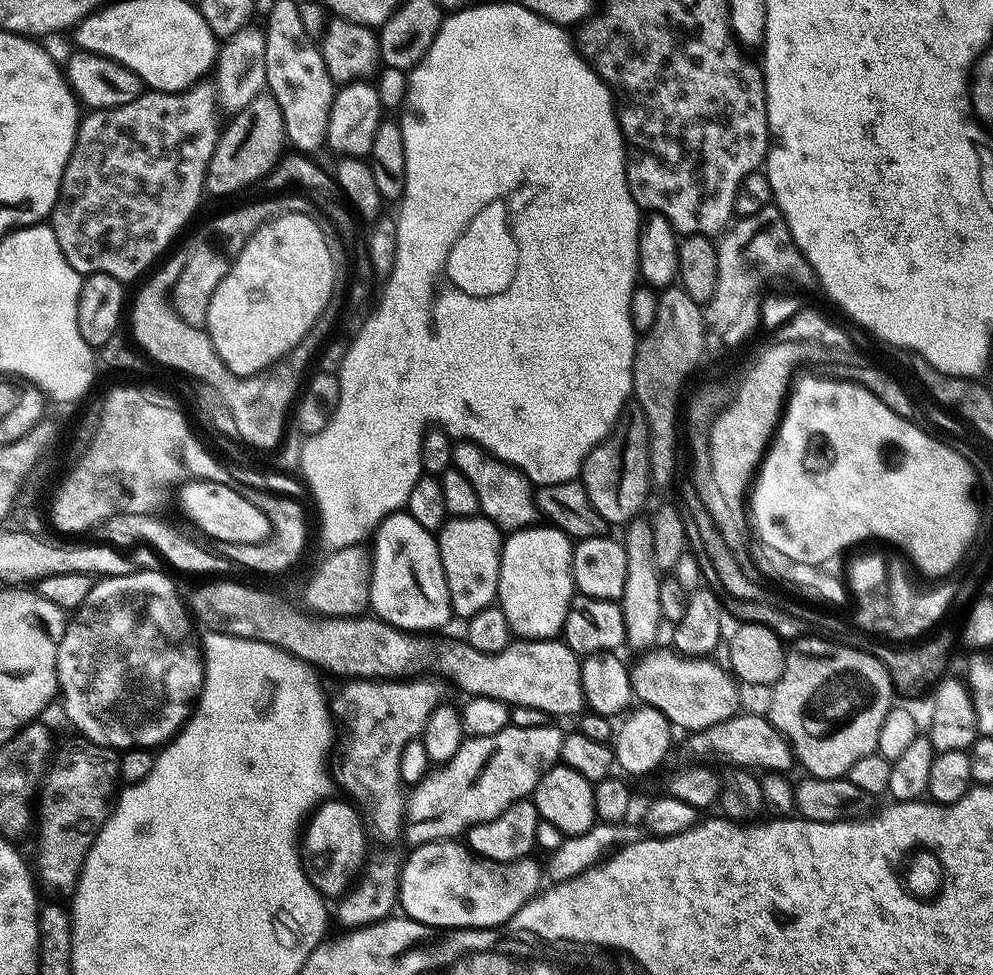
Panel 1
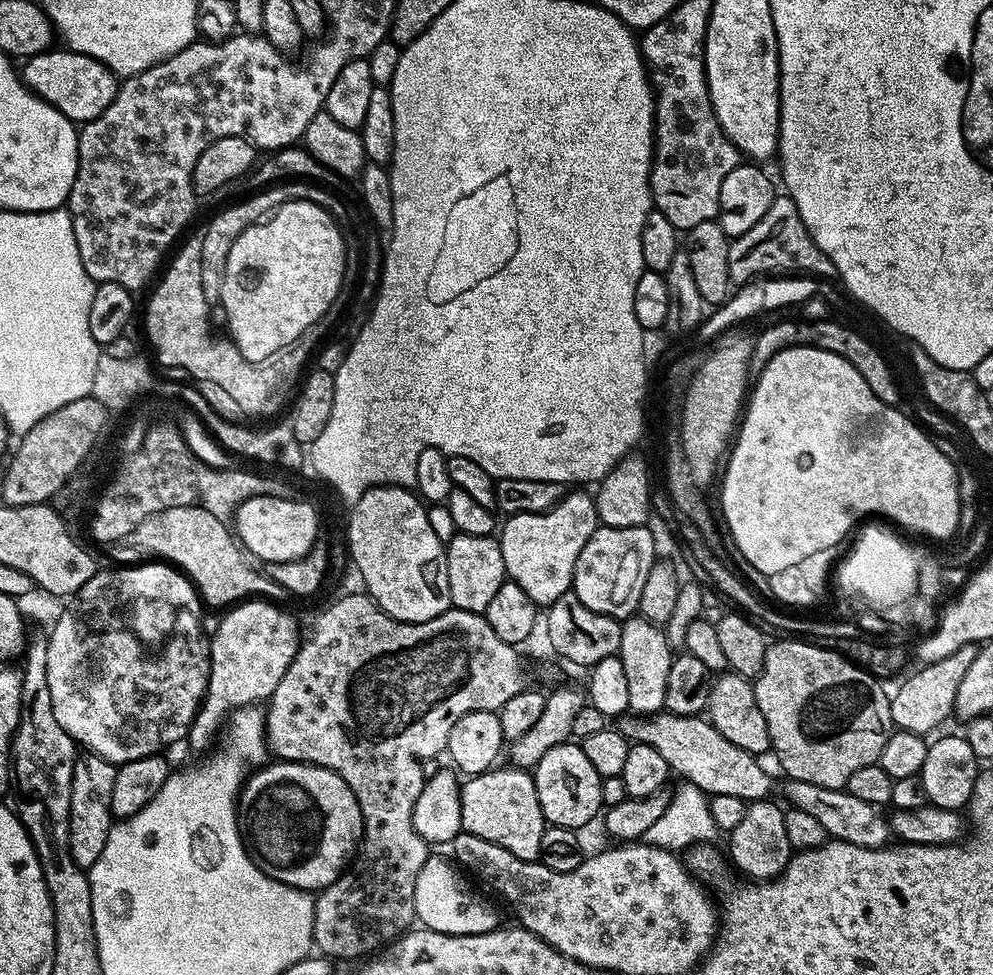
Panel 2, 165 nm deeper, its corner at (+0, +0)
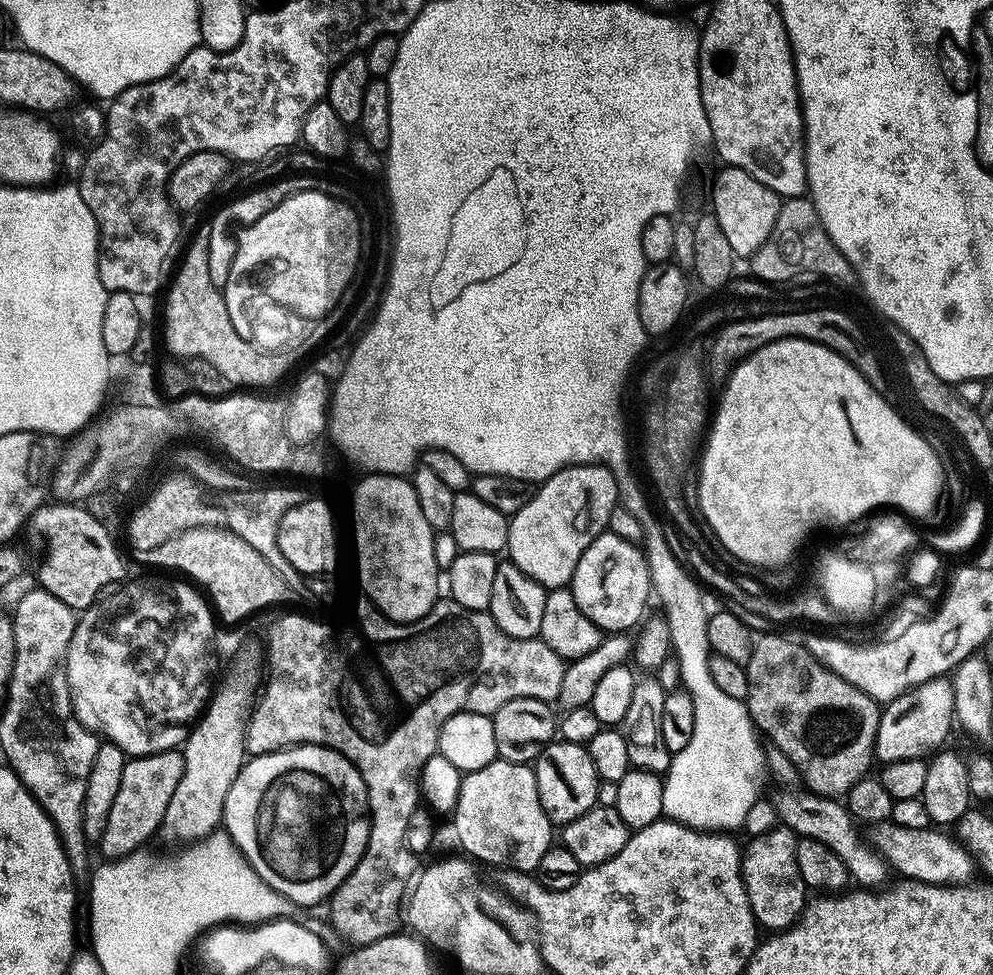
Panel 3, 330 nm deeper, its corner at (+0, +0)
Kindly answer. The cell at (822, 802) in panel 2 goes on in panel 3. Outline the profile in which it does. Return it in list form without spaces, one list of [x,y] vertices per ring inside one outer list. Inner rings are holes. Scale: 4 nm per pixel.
[[[885,822],[875,829],[876,840],[874,844],[881,852],[881,855],[888,861],[893,869],[901,872],[902,877],[912,882],[922,884],[946,884],[949,886],[964,886],[969,883],[972,876],[972,864],[974,868],[974,856],[971,851],[955,835],[947,836],[947,831],[937,830],[935,827],[924,829],[904,829],[902,826]]]

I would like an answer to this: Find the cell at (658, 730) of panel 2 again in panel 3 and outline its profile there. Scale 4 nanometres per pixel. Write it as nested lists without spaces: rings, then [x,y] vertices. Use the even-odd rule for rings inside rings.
[[[800,790],[795,794],[784,795],[788,796],[778,800],[779,819],[783,827],[792,829],[797,837],[822,842],[822,846],[830,846],[830,850],[834,850],[834,854],[842,858],[849,877],[855,883],[856,880],[860,883],[857,885],[868,890],[876,890],[889,883],[887,882],[888,872],[890,873],[888,861],[869,841],[868,845],[866,841],[860,840],[861,829],[857,821],[852,819],[847,807],[839,799],[818,796],[811,790]],[[796,794],[797,796],[792,796]]]

